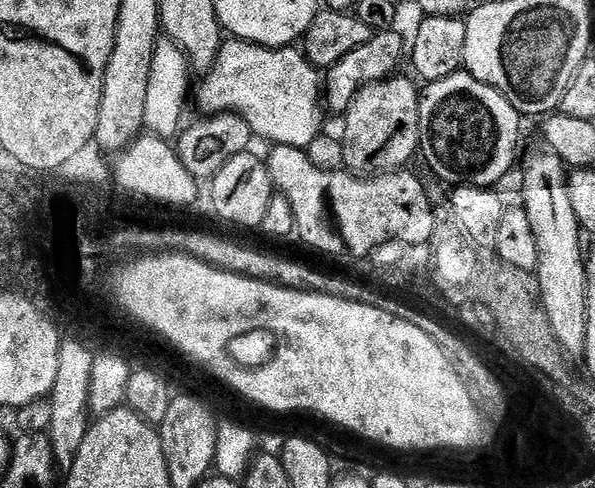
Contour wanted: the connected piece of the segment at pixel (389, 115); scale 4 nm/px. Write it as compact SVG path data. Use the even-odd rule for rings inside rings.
M393 74L388 78L362 84L344 109L344 112L346 112L345 136L343 135L345 143L343 160L350 169L361 162L361 158L367 154L371 144L375 144L377 140L383 142L383 138L389 138L397 128L401 128L401 134L393 136L393 142L387 148L391 152L389 154L391 158L389 158L389 162L381 162L381 165L386 170L397 170L399 156L401 156L401 161L403 161L403 156L407 152L410 152L414 157L418 155L417 97L419 95L419 88L418 85L413 85L407 77L401 75ZM379 128L387 128L387 136L379 136Z

